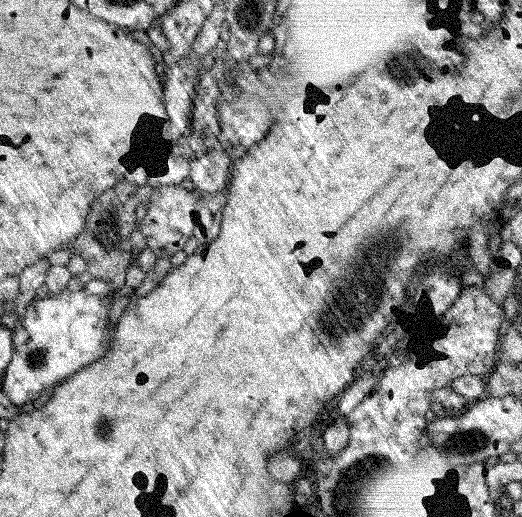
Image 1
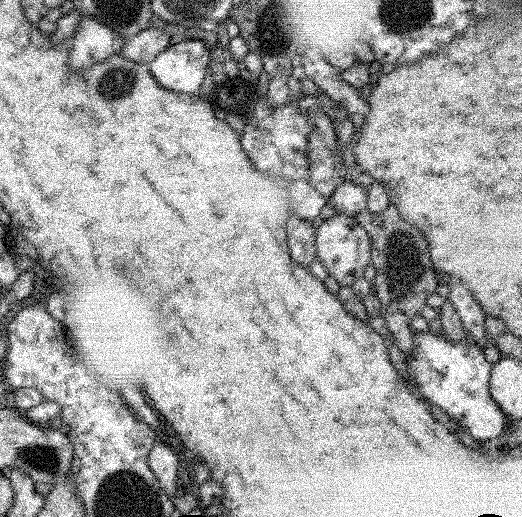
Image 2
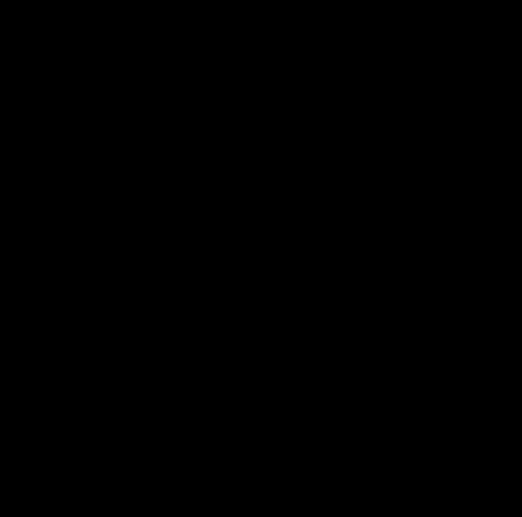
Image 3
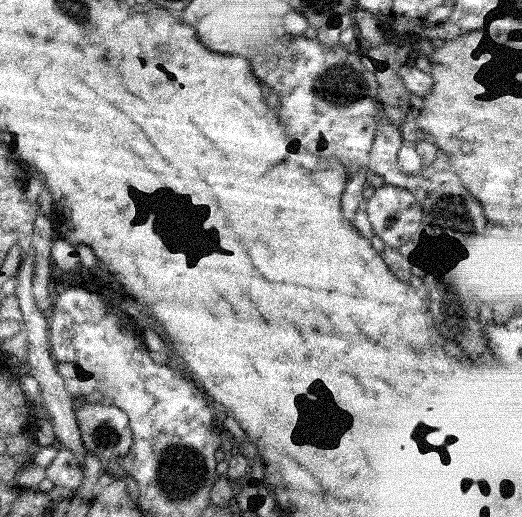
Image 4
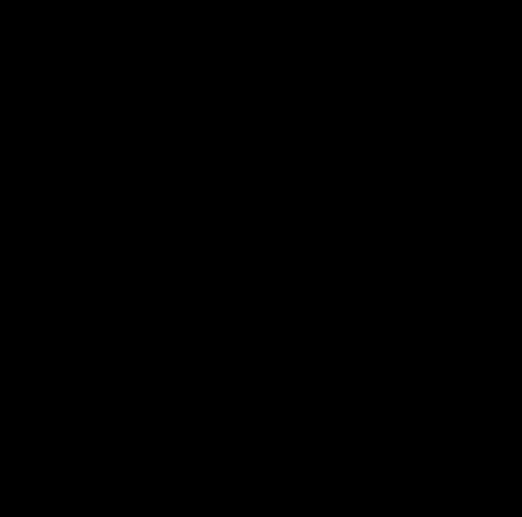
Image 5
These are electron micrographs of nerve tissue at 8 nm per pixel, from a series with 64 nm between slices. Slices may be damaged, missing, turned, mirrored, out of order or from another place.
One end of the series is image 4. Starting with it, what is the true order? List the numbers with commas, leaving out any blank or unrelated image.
4, 2, 1

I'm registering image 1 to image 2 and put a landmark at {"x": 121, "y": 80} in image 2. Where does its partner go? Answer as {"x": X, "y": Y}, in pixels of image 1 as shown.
{"x": 399, "y": 63}

